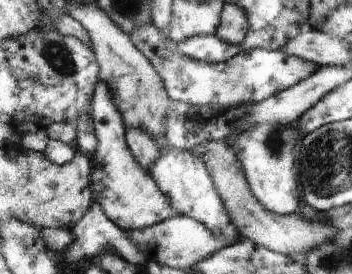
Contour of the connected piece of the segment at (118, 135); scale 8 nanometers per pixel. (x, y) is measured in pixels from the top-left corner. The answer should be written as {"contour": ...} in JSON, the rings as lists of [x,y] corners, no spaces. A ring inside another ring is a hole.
{"contour":[[[100,81],[93,100],[96,132],[100,138],[98,152],[93,158],[93,190],[96,199],[103,202],[104,210],[118,226],[128,231],[144,230],[178,216],[178,209],[172,198],[159,187],[151,171],[147,171],[134,156],[124,115],[114,98],[112,88]]]}

